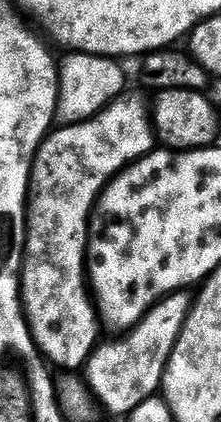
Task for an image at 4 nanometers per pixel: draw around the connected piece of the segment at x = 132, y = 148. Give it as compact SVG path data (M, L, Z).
M123 93L117 96L104 110L98 112L92 119L83 120L72 126L57 126L55 130L49 134L48 138L40 144L40 152L36 154L36 160L32 162L32 181L30 184L30 198L28 201L28 210L26 212L26 238L24 240L24 262L20 269L20 301L24 317L28 321L28 328L32 330L32 340L39 347L41 355L49 364L64 367L65 372L72 373L77 369L83 368L88 362L88 358L92 356L92 352L98 346L98 340L101 338L102 332L101 322L98 320L98 312L94 306L93 296L90 294L89 284L86 282L86 256L88 253L88 237L90 234L90 220L96 201L100 197L100 192L119 176L125 167L135 163L137 159L143 155L149 155L157 146L155 130L152 126L152 116L150 114L150 103L143 99L140 95L130 95Z

